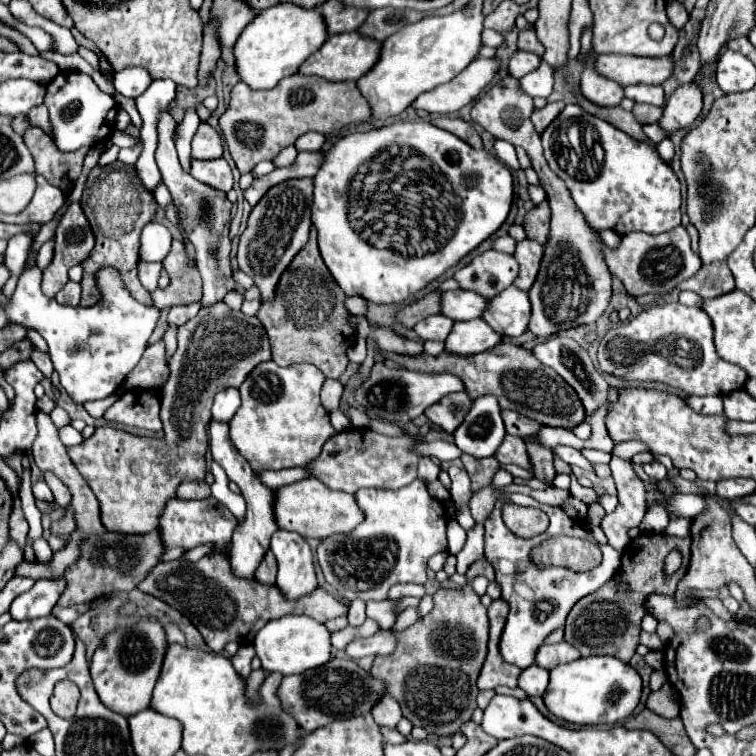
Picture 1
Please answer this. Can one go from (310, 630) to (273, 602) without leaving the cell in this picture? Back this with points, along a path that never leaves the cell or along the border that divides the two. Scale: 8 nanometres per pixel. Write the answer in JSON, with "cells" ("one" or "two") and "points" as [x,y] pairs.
{"cells":"two","points":[[253,645],[259,630],[262,630],[267,622],[275,620],[275,618],[281,618],[281,616],[289,614],[305,615],[325,625]]}

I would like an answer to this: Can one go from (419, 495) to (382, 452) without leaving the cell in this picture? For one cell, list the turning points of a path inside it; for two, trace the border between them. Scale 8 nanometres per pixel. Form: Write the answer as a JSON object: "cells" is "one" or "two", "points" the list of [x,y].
{"cells":"two","points":[[354,493],[357,493],[361,488],[398,490],[408,486],[413,480],[418,479]]}

